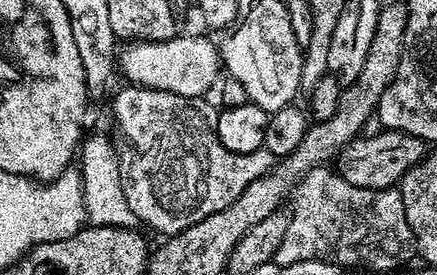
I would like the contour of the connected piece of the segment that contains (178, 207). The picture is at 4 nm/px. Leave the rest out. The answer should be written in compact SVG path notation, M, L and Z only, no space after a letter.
M130 83L126 87L114 97L114 121L118 124L119 135L126 137L133 150L150 149L152 155L156 153L152 189L156 195L154 203L160 206L160 230L167 234L179 233L208 215L225 211L242 194L242 188L274 168L276 158L264 147L251 153L233 153L225 149L218 138L215 118L206 114L199 98L185 98L170 90L147 89L139 84Z

